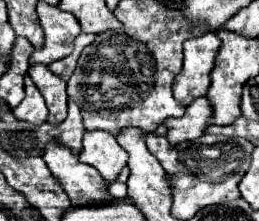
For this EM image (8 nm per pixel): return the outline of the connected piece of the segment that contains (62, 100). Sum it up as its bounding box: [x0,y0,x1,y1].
[29,63,67,125]

